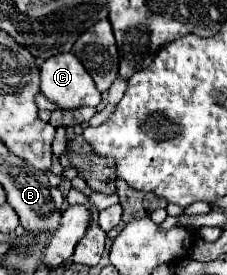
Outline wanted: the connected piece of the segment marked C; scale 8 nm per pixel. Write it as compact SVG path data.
M71 52L51 56L43 62L41 94L61 110L101 104L101 94L93 78Z

